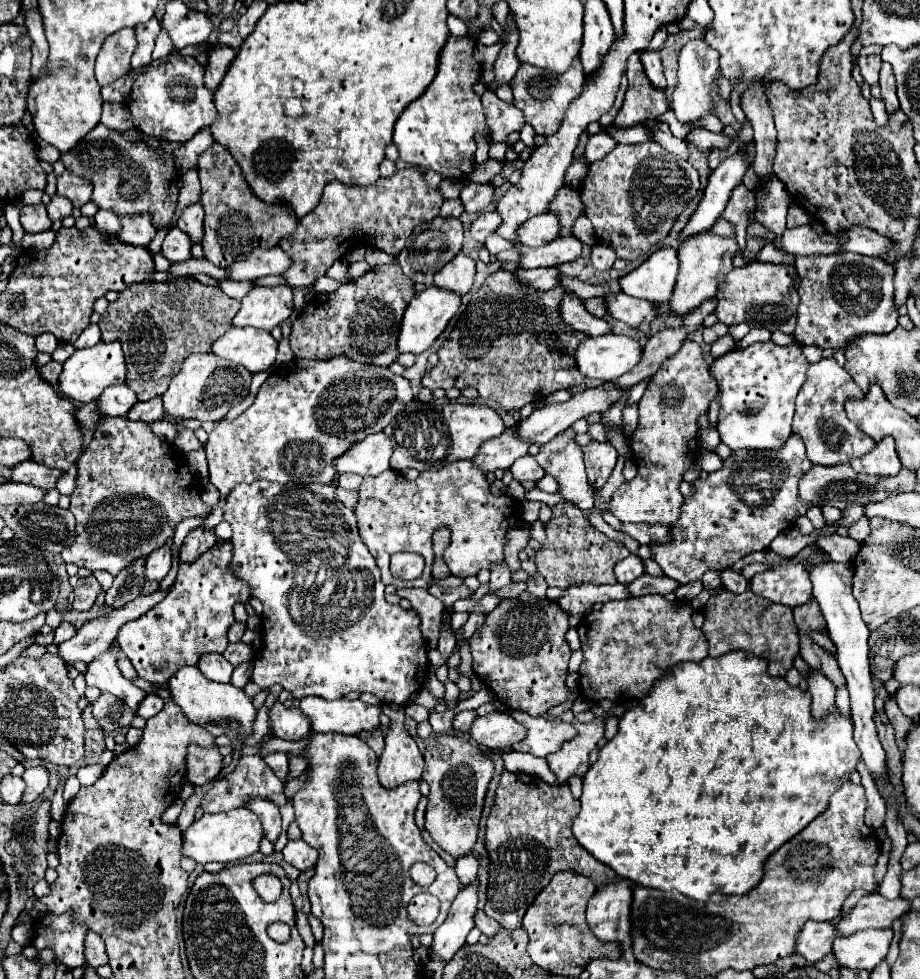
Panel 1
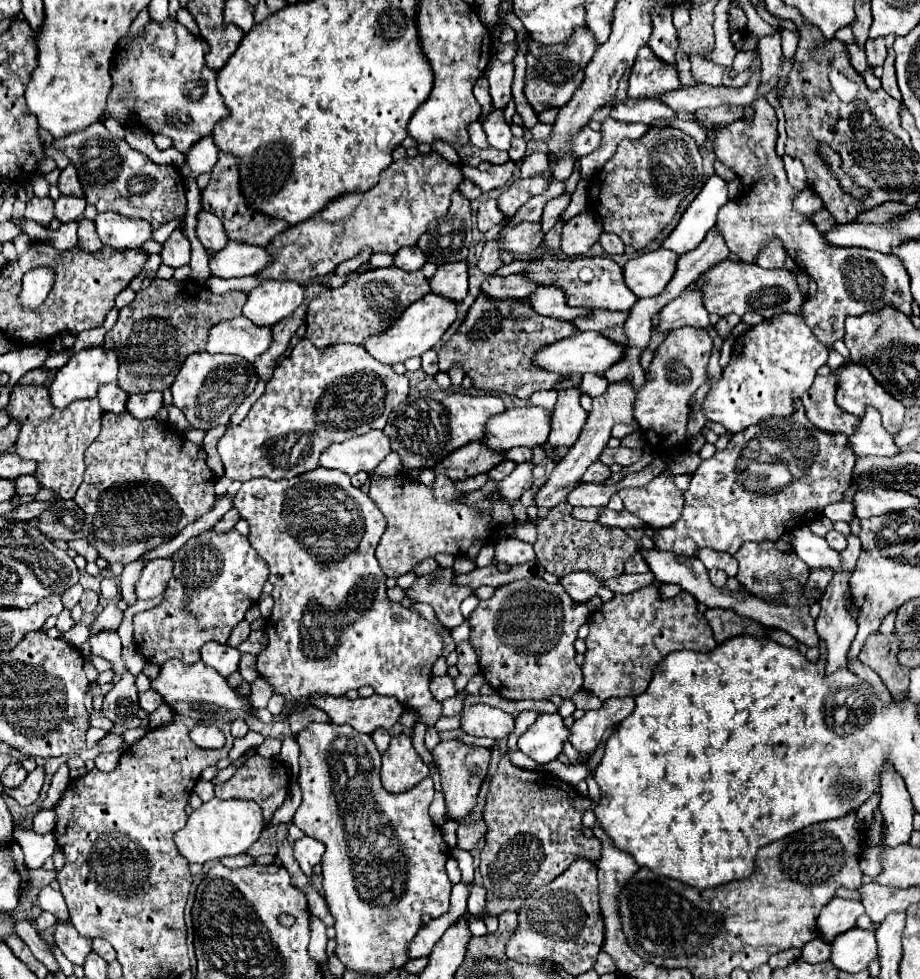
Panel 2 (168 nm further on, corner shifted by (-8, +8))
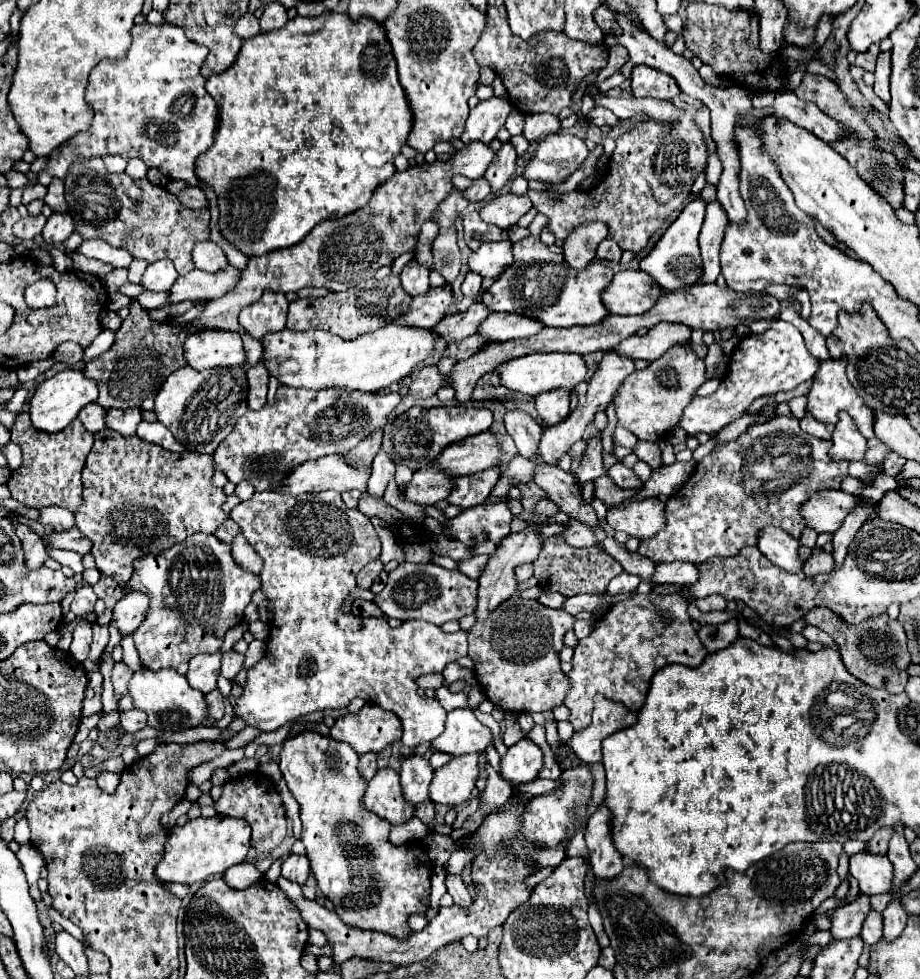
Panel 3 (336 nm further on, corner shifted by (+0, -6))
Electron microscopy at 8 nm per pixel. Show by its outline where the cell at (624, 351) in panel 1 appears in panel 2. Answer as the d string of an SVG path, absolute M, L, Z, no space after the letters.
M577 332L573 336L567 336L563 340L557 340L553 344L547 344L545 348L539 348L533 356L533 362L541 370L557 372L561 376L575 376L575 374L603 374L607 368L611 368L615 362L621 360L623 356L623 344L615 344L609 338L601 336L599 332Z

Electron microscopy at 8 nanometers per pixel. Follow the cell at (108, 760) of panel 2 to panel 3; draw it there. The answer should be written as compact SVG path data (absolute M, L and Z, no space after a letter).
M103 770L103 772L97 774L95 780L97 780L97 784L101 786L101 790L105 790L105 792L113 792L113 790L117 788L117 784L119 784L119 774L113 774L113 772Z

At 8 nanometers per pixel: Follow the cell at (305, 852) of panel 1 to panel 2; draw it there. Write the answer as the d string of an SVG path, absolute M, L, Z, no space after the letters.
M303 836L301 840L295 842L293 850L295 850L295 858L299 860L303 872L305 872L307 876L311 876L311 874L313 874L313 872L311 872L313 866L321 862L321 856L323 856L323 852L325 852L325 846L323 846L321 842L317 842L315 838Z

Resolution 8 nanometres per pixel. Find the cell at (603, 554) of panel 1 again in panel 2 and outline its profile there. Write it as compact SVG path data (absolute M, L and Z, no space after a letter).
M563 502L559 508L551 510L551 516L547 516L547 520L539 520L537 542L533 548L541 566L557 578L563 578L565 574L577 570L591 572L601 580L621 576L625 560L639 550L637 542L629 538L621 528L603 528L597 522L579 522L571 516L571 510L573 506Z

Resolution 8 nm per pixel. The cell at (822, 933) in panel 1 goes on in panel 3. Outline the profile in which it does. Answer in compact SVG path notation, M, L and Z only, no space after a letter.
M861 894L853 904L839 906L833 910L831 916L831 936L833 940L843 940L843 938L855 938L861 932L861 924L867 916L869 910L869 896Z

